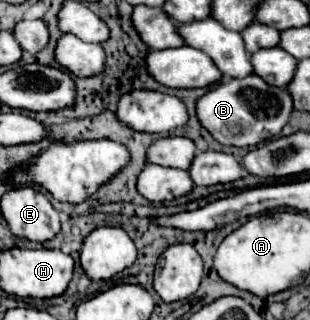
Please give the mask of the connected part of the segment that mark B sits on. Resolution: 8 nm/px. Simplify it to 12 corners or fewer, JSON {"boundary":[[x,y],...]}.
{"boundary":[[228,78],[198,100],[202,126],[230,146],[282,132],[286,88]]}

